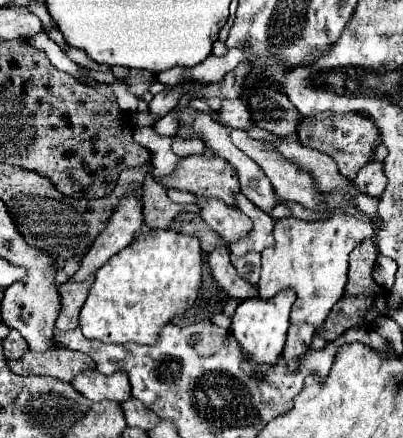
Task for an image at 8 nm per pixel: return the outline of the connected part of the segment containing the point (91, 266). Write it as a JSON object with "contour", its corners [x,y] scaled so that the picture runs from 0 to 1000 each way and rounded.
{"contour":[[[323,436],[298,459],[298,473],[283,482],[253,537],[238,546],[238,555],[223,564],[223,573],[203,591],[203,605],[184,623],[184,637],[208,642],[213,632],[233,628],[278,582],[318,564],[318,555],[337,541],[337,532],[352,527],[352,514],[357,514],[357,500],[352,500],[347,450],[333,436]]]}

